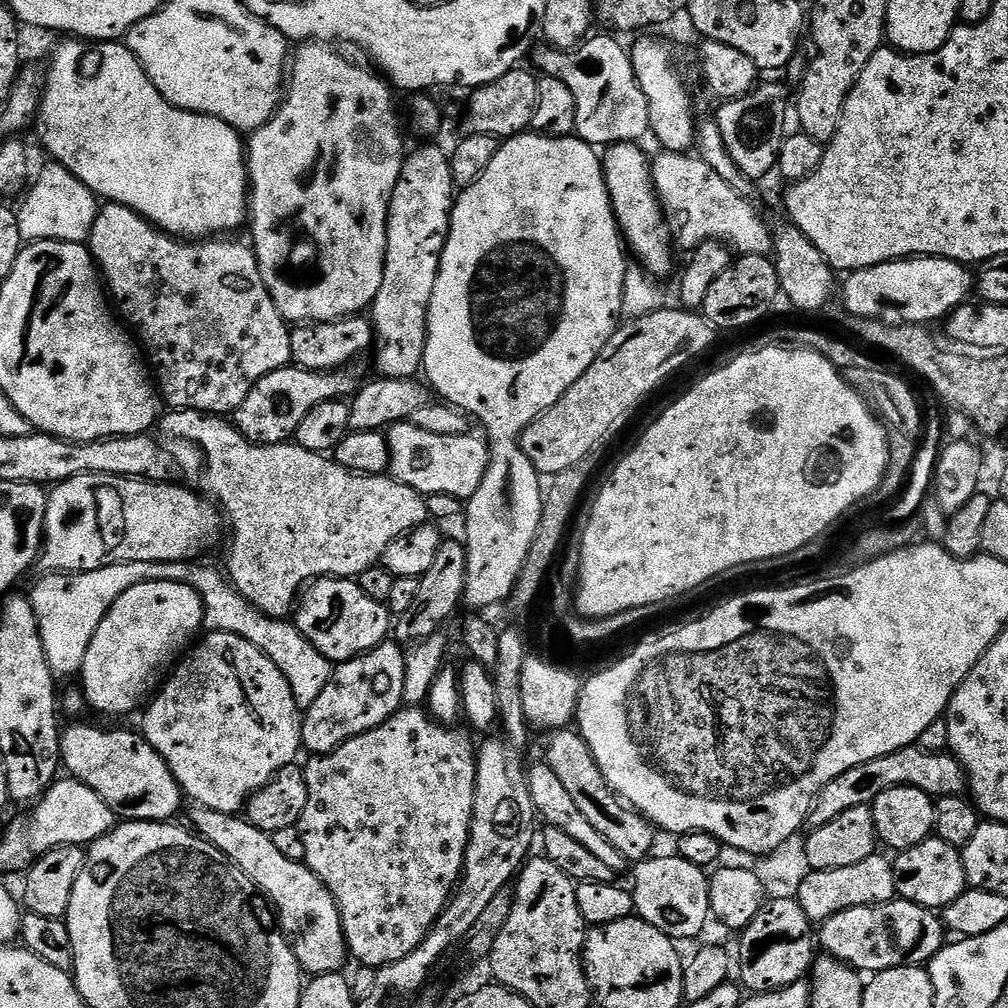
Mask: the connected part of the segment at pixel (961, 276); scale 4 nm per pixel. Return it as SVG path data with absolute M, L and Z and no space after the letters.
M910 256L903 260L891 260L878 266L859 268L856 272L847 273L843 280L844 308L849 317L880 318L885 315L884 307L893 304L900 308L901 321L925 326L931 325L931 320L943 321L974 292L973 273L957 260L941 256Z

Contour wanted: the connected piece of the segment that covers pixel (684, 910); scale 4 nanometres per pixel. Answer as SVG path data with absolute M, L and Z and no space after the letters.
M678 854L671 855L653 855L639 861L631 869L630 891L634 912L639 919L662 930L662 934L671 940L683 942L694 939L710 921L710 876L705 869L694 866L694 862L686 862L686 858Z

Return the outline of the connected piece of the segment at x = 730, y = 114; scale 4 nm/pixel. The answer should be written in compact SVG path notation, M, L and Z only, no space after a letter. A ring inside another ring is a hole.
M757 83L752 91L737 100L725 100L719 105L720 113L714 116L720 128L722 142L730 150L730 158L754 182L760 182L763 176L773 175L780 151L784 145L786 129L784 123L790 120L790 92L780 84Z

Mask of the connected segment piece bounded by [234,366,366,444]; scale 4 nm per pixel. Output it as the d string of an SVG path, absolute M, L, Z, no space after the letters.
M289 366L279 368L262 378L246 394L246 402L234 414L234 427L251 444L283 444L295 437L298 425L314 406L331 400L344 400L356 395L366 375L360 366L349 366L334 372L311 372L305 368Z

